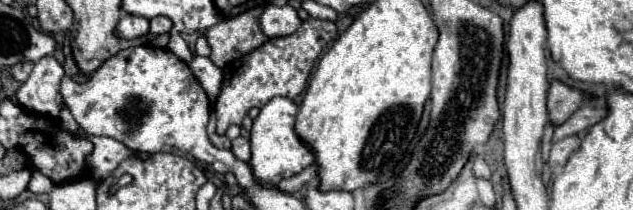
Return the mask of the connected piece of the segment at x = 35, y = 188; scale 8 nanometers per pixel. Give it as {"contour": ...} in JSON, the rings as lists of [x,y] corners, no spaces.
{"contour":[[[32,168],[32,176],[30,176],[30,182],[28,182],[28,190],[32,194],[48,194],[52,188],[54,188],[54,184],[50,182],[50,178],[46,178],[36,168]]]}

